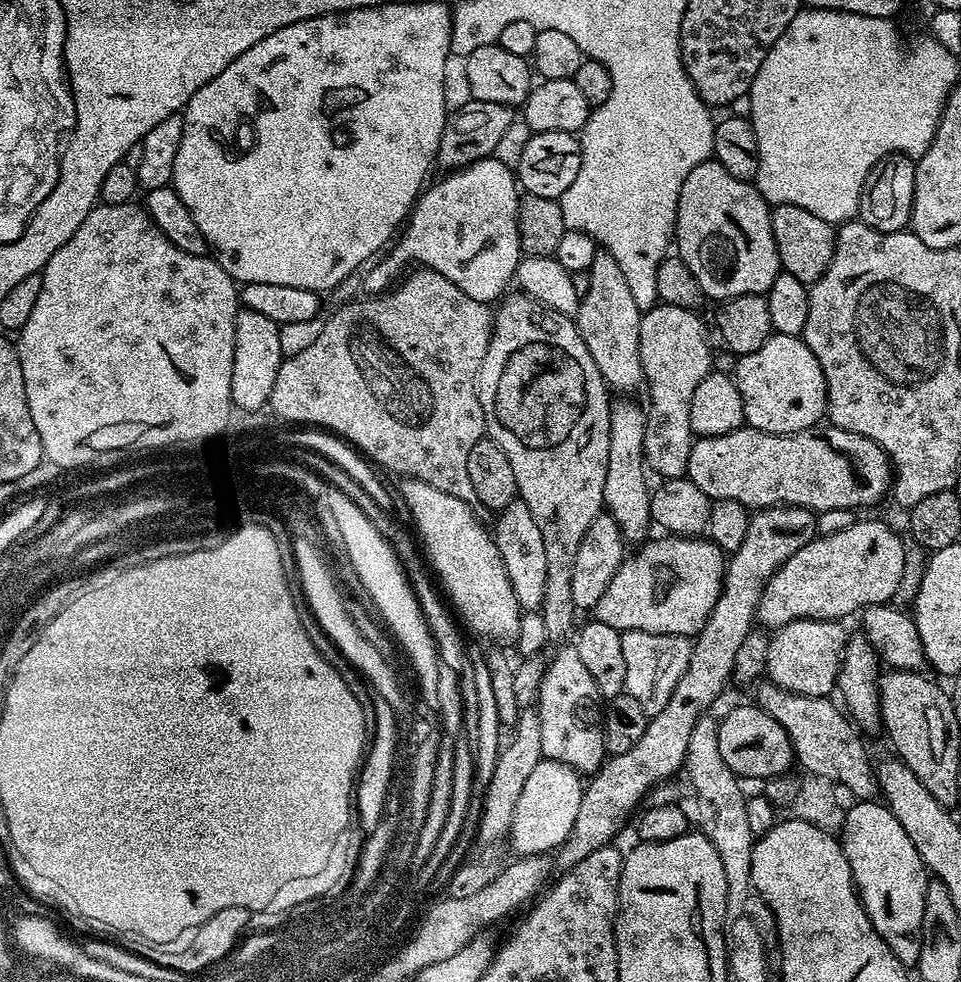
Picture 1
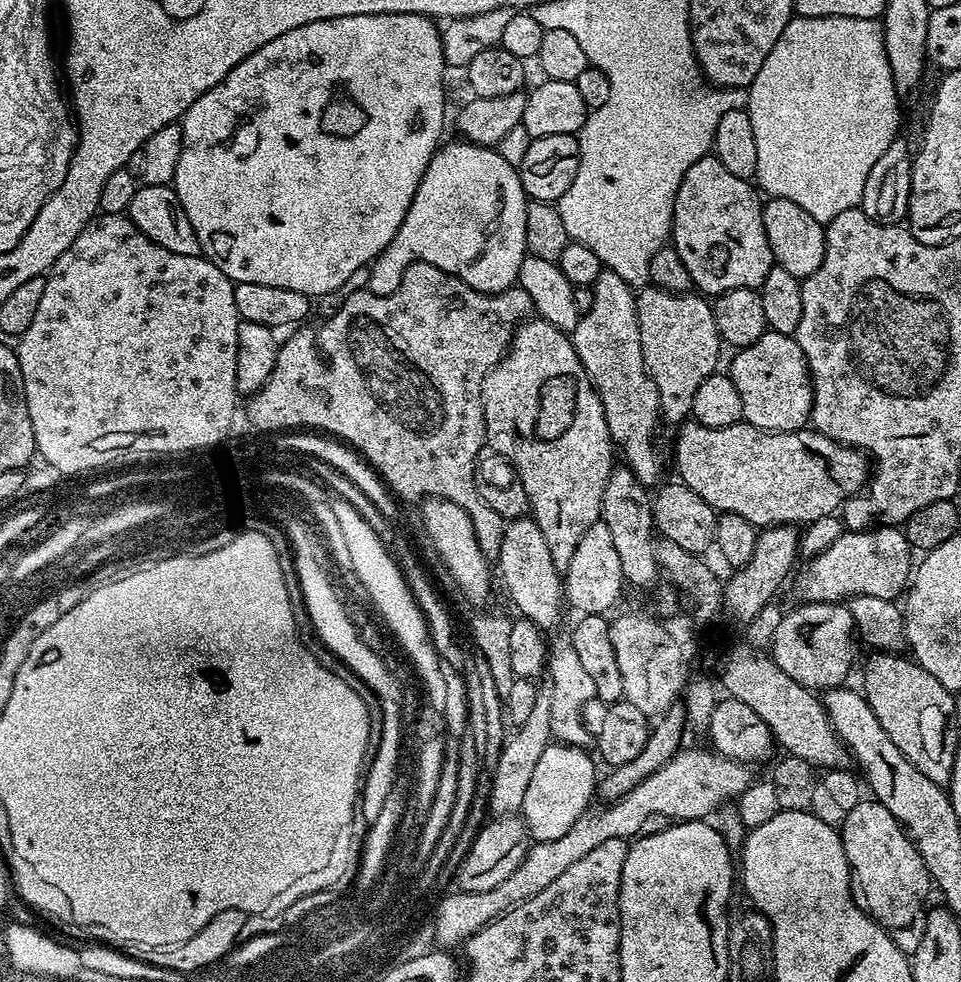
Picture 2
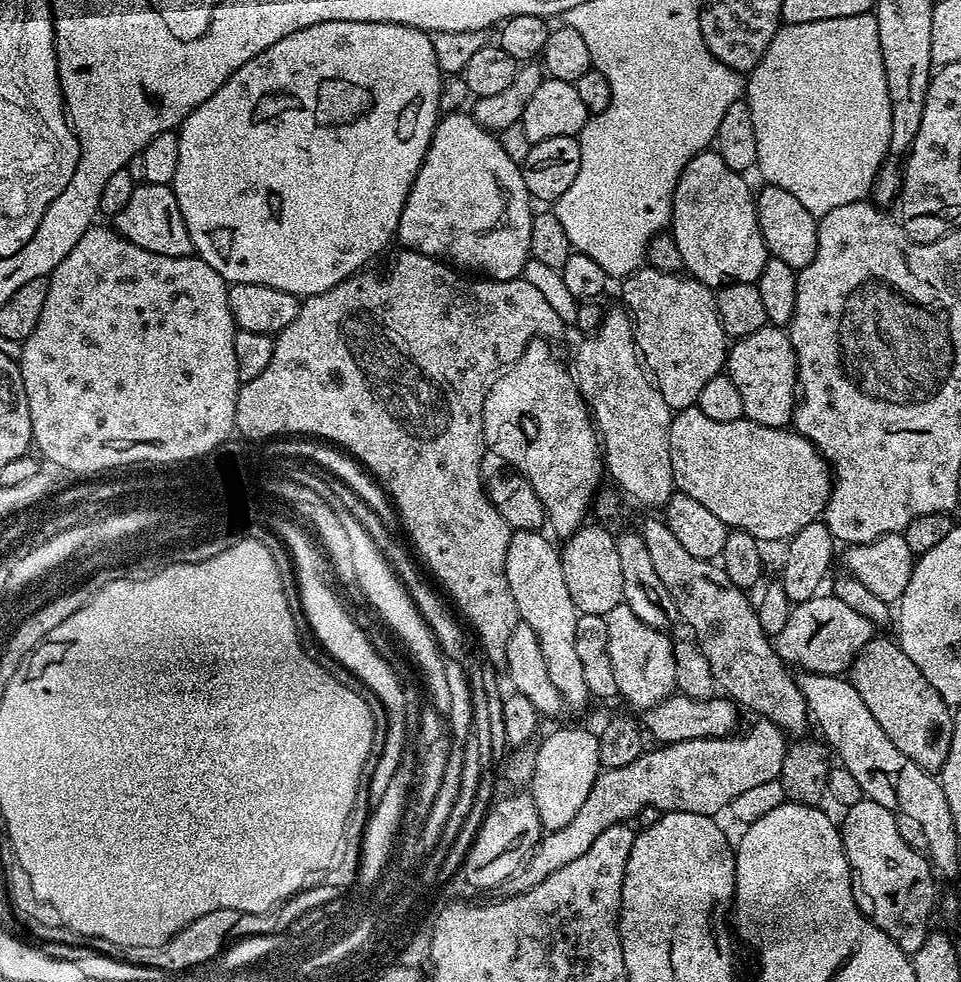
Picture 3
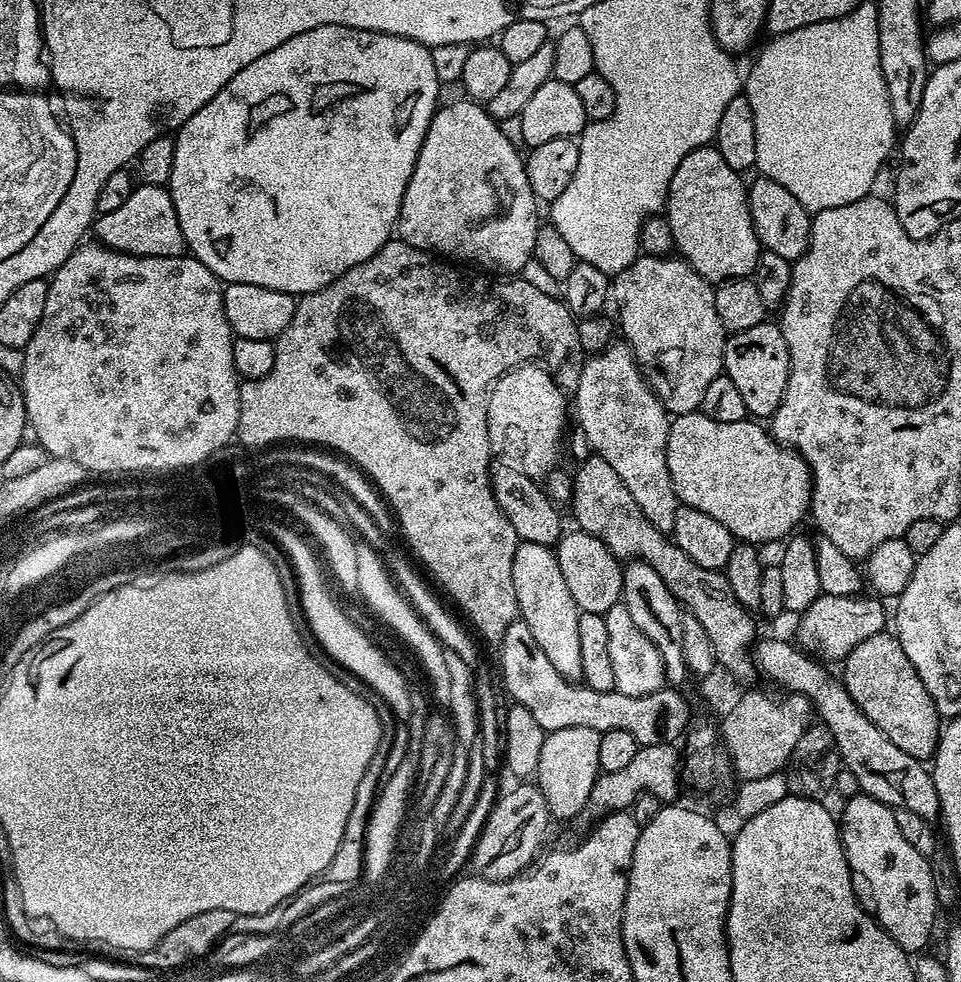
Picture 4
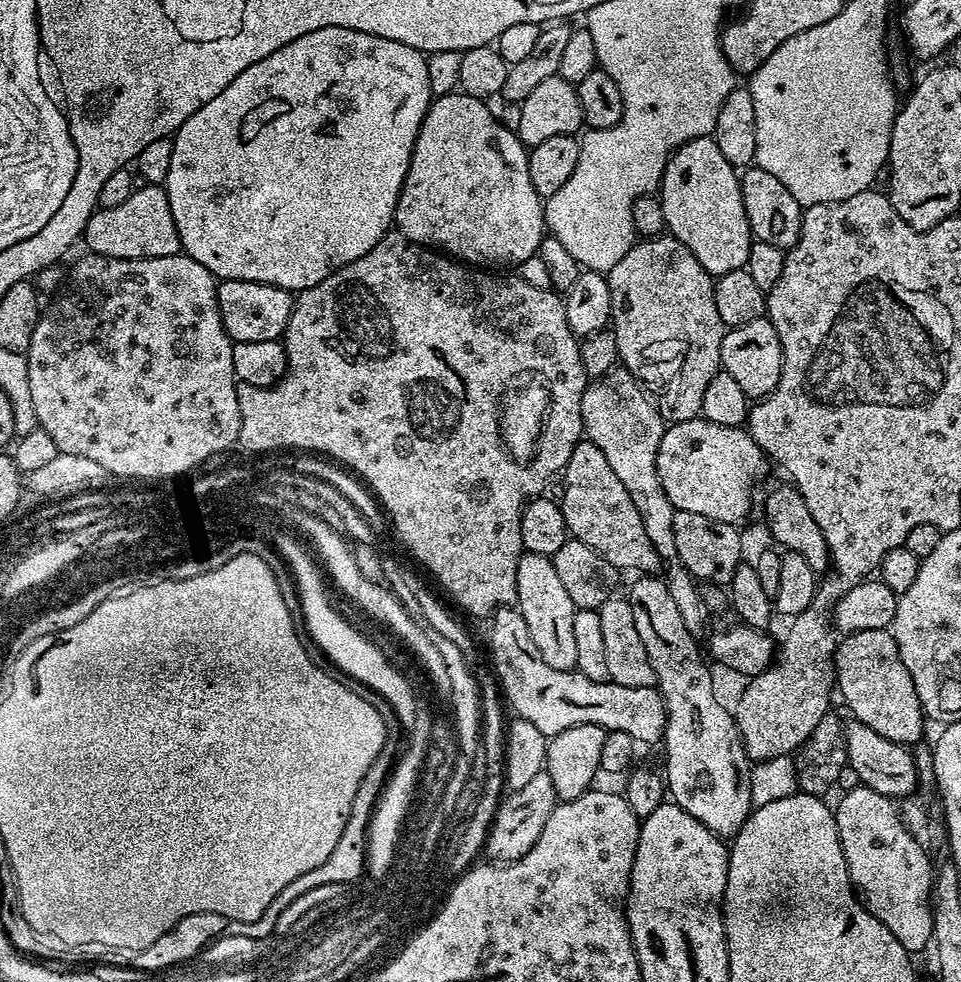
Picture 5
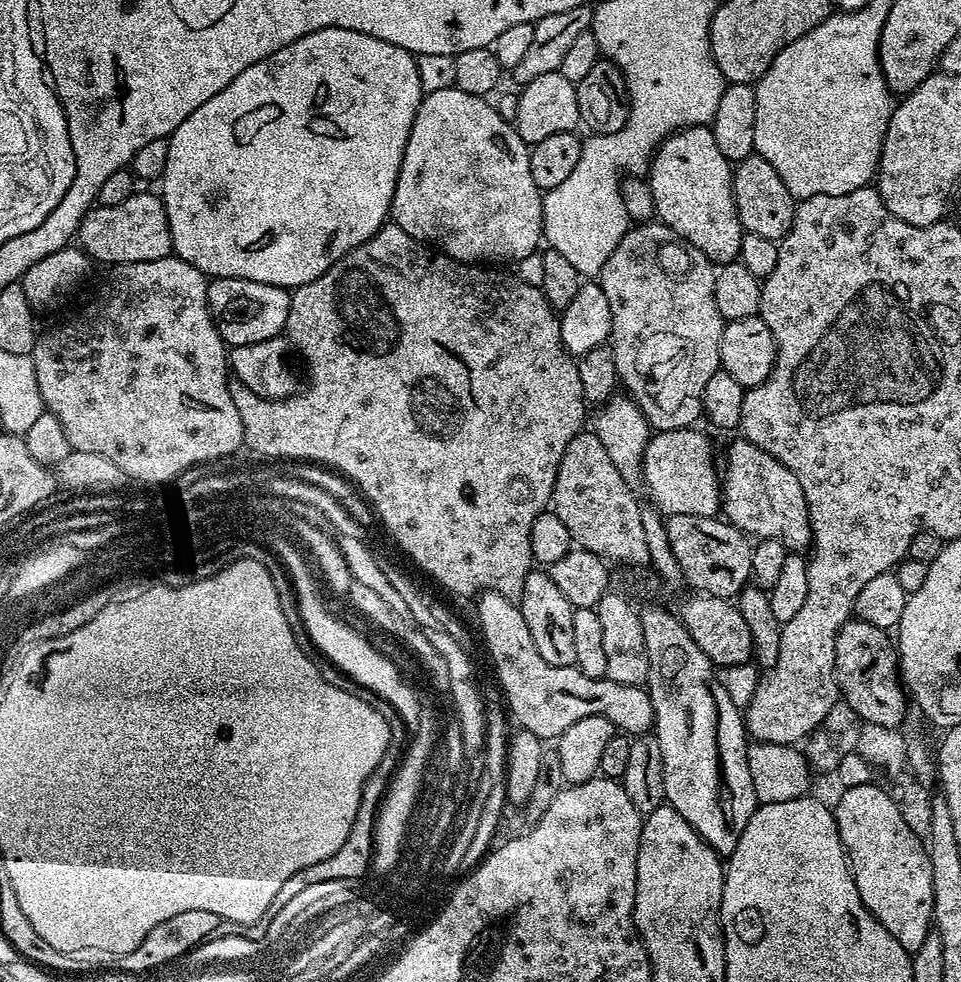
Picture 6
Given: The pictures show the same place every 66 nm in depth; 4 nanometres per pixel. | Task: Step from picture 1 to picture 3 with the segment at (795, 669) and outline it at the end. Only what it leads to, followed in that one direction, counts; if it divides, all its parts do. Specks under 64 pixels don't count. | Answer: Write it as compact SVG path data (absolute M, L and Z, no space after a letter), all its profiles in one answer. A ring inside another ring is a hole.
M817 594L791 609L786 626L774 637L774 647L785 665L793 669L838 676L851 669L856 655L873 636L874 625L850 610L846 602L831 594Z

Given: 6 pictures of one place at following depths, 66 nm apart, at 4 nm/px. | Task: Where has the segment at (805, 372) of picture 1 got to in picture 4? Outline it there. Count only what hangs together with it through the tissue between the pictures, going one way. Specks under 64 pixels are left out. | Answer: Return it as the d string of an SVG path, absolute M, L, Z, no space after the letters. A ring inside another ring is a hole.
M765 322L758 326L750 326L750 330L731 333L724 342L723 375L728 376L730 382L734 382L734 386L741 392L749 417L771 417L772 411L782 402L782 394L786 394L786 382L790 378L790 350L786 350L786 338L782 338L779 323Z

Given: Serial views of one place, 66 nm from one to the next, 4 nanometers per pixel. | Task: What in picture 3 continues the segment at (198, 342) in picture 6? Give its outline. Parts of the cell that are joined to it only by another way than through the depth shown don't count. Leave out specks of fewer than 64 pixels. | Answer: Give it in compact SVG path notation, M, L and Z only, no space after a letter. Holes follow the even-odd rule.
M93 226L78 238L74 250L58 262L58 266L48 277L46 306L42 306L42 318L34 326L34 334L22 342L18 363L22 382L26 386L26 402L30 406L30 426L35 451L45 461L49 460L57 469L81 472L88 476L91 472L104 472L107 468L120 468L123 464L144 464L149 460L155 466L176 466L179 460L196 460L217 451L233 435L236 426L236 395L240 393L241 378L238 362L234 354L234 338L238 331L230 314L228 301L229 283L206 261L190 256L167 256L142 250L134 246L115 227Z

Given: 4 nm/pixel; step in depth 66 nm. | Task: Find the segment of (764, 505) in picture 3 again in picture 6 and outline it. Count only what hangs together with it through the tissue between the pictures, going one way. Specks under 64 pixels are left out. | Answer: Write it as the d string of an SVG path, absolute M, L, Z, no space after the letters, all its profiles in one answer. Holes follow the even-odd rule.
M699 427L679 428L656 432L648 440L644 455L644 475L642 482L648 486L648 494L652 498L651 505L665 516L678 514L694 514L695 516L716 516L722 508L722 476L718 471L718 460L712 453L712 444L699 432Z

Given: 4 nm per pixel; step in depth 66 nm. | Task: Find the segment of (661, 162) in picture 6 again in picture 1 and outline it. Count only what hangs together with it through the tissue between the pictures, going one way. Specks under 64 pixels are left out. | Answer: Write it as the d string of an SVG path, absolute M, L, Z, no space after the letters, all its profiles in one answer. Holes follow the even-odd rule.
M715 158L702 162L698 166L694 166L694 170L690 170L690 174L686 174L686 182L682 182L682 194L678 194L678 210L676 211L676 231L674 233L675 251L684 259L686 266L690 266L690 271L694 274L694 278L698 278L698 286L702 286L705 297L716 299L716 302L732 300L735 296L742 294L766 294L770 290L770 286L774 282L774 278L782 271L780 267L780 259L778 258L778 246L774 242L774 230L772 229L772 208L763 194L756 188L755 183L747 180L739 180L734 178L734 174L730 174L726 170L726 166L722 166Z

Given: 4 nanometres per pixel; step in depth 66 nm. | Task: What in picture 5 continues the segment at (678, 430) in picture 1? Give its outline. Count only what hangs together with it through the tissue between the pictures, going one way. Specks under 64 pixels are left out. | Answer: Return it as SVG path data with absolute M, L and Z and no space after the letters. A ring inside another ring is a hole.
M671 234L637 239L632 248L626 250L618 266L614 266L606 275L612 307L610 329L617 339L619 363L653 397L658 398L660 414L668 424L697 419L702 394L706 394L710 378L721 371L720 351L726 331L722 318L718 318L718 306L714 306L714 277Z

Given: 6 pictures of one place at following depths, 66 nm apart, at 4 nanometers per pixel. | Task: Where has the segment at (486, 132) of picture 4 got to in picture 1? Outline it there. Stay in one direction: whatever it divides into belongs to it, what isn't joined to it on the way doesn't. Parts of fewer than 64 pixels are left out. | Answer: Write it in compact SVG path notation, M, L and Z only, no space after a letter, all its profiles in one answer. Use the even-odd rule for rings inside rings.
M489 158L449 171L445 176L448 176L445 180L425 187L420 193L388 260L377 259L363 273L365 293L387 293L401 279L400 271L415 260L417 265L442 274L442 278L450 278L474 302L491 305L492 300L499 301L509 291L508 283L513 283L522 259L518 234L522 192L513 169Z

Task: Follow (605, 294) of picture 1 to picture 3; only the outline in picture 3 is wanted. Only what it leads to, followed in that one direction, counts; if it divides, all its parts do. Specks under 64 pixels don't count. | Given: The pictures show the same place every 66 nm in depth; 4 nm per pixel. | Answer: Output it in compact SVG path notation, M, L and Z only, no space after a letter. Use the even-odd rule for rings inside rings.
M623 307L608 308L596 332L581 340L576 348L574 379L596 428L607 475L612 475L621 493L633 496L642 507L663 509L676 488L668 441L674 412L641 361L632 317Z

